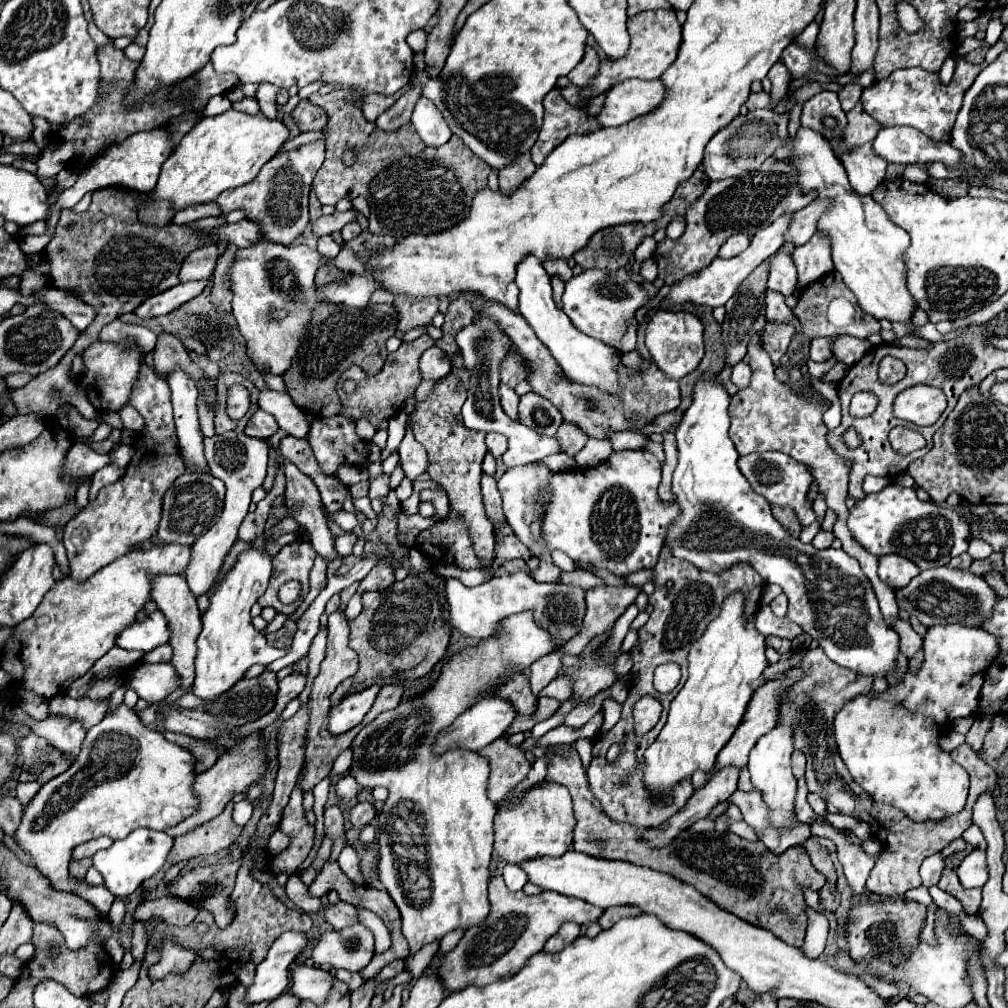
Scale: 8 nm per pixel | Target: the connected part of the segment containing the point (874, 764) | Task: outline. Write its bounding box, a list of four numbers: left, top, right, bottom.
[835,626,999,822]

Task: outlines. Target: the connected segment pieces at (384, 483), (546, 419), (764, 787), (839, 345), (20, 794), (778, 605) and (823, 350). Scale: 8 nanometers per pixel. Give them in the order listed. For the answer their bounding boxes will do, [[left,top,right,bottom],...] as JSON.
[[367,474,389,498],[519,392,563,436],[749,724,797,828],[833,336,871,366],[17,782,41,806],[769,594,788,617],[809,336,835,362]]

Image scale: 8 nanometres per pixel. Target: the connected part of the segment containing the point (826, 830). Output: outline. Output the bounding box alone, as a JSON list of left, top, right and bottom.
[809,820,875,896]

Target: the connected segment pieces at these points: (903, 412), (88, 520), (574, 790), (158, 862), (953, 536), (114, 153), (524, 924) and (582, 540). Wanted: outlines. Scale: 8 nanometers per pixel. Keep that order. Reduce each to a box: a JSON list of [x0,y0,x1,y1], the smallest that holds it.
[[893,386,947,424],[63,360,185,582],[547,748,825,948],[93,828,173,898],[847,484,969,570],[47,128,171,220],[431,876,603,992],[543,450,681,576]]

